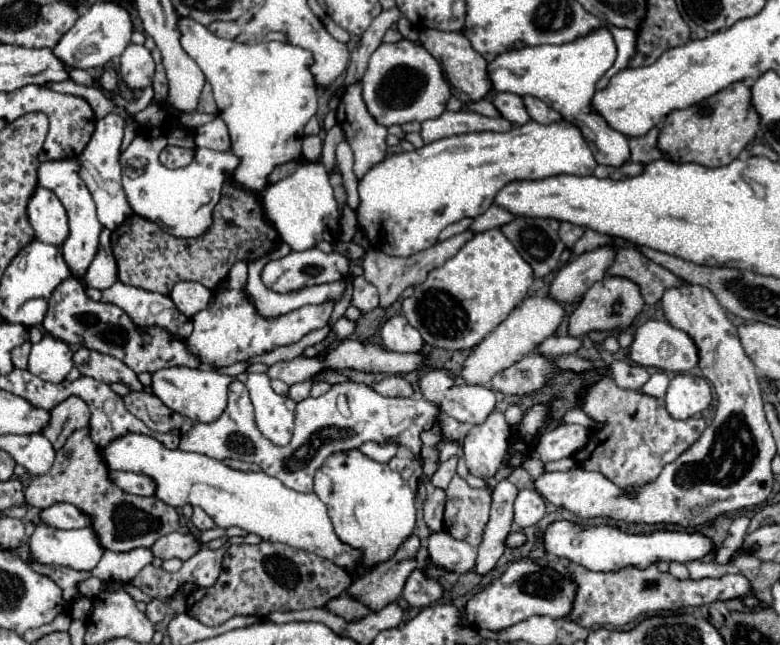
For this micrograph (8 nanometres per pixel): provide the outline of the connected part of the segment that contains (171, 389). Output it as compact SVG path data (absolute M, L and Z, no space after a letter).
M168 367L152 373L152 393L176 413L190 417L194 423L216 421L226 409L226 393L232 377L220 375L216 371L200 371L190 367Z

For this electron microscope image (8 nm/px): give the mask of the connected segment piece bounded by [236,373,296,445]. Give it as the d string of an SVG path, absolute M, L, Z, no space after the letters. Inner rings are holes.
M240 373L236 379L246 383L260 433L274 445L288 445L294 429L296 403L288 396L276 395L266 373Z

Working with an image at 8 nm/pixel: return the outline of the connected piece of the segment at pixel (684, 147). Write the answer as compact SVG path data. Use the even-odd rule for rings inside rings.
M734 83L728 89L688 107L666 115L658 135L658 149L670 161L698 163L704 167L722 167L738 159L740 151L754 139L760 117L750 105L750 89L744 83Z

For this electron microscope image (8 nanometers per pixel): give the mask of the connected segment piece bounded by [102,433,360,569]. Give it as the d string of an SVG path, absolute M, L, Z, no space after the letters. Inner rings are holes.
M126 433L108 443L102 449L102 459L110 471L132 471L150 477L156 483L154 497L170 507L200 505L222 529L236 525L266 541L280 541L290 547L316 553L344 569L350 569L360 561L360 553L356 549L338 541L326 505L316 497L316 493L298 493L288 489L280 479L268 477L262 471L234 471L218 459L180 449L172 451L158 439L140 433Z

